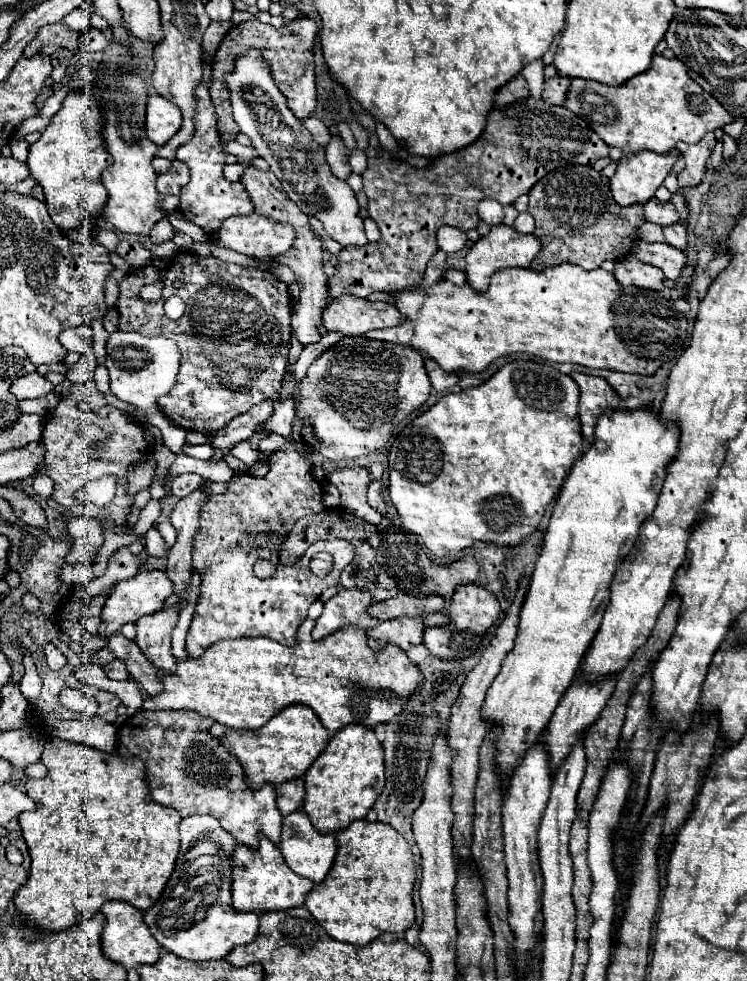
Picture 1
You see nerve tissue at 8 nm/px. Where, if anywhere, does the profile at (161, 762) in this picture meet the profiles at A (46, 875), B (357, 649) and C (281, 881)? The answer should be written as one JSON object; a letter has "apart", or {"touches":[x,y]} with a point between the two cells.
{"A":{"touches":[147,785]},"B":{"touches":[181,709]},"C":{"touches":[260,842]}}

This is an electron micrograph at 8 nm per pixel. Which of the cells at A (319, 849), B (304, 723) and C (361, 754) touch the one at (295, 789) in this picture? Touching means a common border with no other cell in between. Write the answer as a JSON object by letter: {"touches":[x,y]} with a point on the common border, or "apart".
{"A":{"touches":[292,813]},"B":{"touches":[288,780]},"C":{"touches":[304,793]}}

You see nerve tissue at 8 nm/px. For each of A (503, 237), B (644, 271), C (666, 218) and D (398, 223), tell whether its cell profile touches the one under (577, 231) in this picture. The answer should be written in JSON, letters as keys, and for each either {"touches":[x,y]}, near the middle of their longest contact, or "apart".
{"A":{"touches":[539,249]},"B":{"touches":[623,258]},"C":{"touches":[644,212]},"D":{"touches":[557,167]}}

